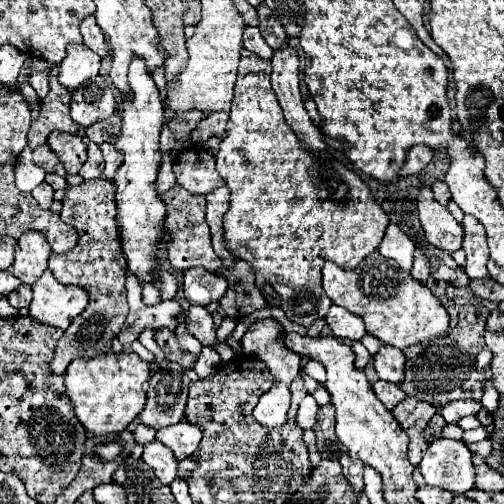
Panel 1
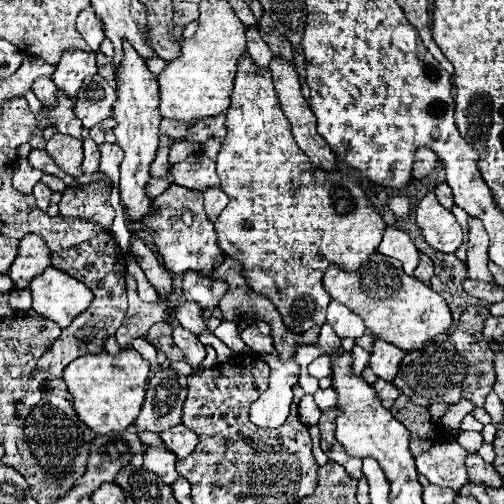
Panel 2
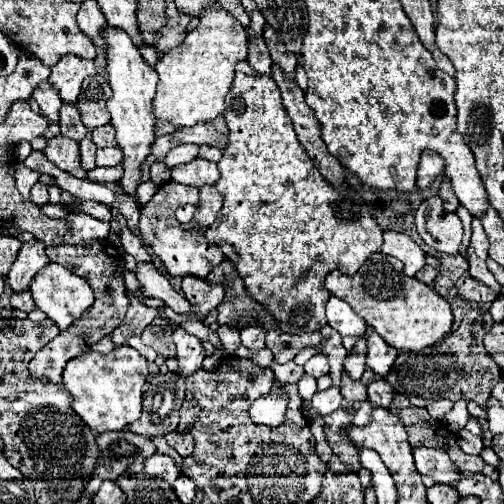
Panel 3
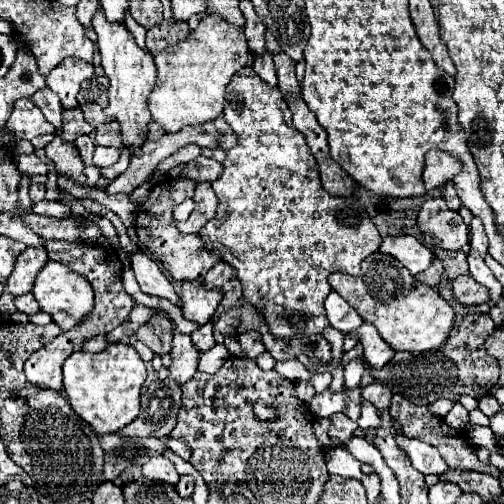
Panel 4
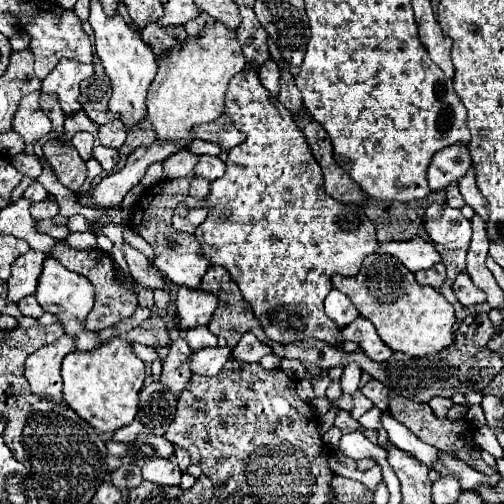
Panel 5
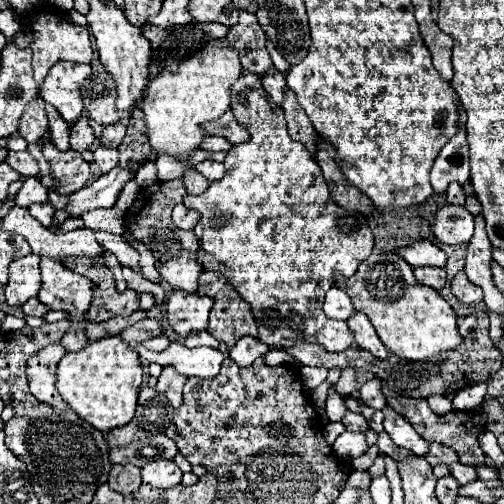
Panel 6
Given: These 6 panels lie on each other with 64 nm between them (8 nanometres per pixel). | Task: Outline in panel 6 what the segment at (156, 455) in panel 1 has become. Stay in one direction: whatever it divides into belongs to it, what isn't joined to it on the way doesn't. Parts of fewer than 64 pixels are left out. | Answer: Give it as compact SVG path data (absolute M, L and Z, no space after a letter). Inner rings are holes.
M156 458L142 468L142 482L152 484L156 488L172 488L180 484L180 480L182 480L182 470L174 464L174 460Z

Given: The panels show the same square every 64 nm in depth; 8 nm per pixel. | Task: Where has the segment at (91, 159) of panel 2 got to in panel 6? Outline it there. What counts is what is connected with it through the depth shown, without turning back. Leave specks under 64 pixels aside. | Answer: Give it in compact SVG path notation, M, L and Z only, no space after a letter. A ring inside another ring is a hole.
M80 118L76 122L76 126L70 130L70 148L76 152L86 152L86 150L90 150L92 142L94 142L92 128L88 126L86 118Z

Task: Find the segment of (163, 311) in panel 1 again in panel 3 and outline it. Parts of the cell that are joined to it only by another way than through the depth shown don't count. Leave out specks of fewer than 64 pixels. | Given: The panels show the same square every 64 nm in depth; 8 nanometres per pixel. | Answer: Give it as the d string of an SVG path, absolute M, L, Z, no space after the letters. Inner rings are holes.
M128 293L128 298L130 305L128 314L126 314L126 320L122 322L120 328L116 328L116 330L112 332L112 340L114 340L116 346L126 344L126 340L128 340L130 336L140 334L154 318L158 318L158 310L156 310L156 308L144 306L144 302L142 302L138 296L134 296L131 293Z

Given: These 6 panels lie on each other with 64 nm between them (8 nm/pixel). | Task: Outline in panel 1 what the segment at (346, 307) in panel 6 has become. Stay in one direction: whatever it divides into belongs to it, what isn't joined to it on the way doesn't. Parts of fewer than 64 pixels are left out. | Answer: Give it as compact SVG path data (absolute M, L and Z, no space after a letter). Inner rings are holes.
M336 304L330 306L328 314L326 314L326 324L332 330L332 334L340 340L360 340L366 334L364 322L360 318L356 318L354 314L350 314L346 308L340 308Z

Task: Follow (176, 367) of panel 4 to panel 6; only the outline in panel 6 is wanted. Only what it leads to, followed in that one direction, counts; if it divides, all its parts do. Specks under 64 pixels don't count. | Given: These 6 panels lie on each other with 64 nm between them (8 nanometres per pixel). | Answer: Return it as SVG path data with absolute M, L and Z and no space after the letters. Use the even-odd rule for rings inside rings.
M166 366L166 368L162 368L162 374L158 378L156 388L158 388L158 392L164 392L168 396L168 400L174 408L178 408L182 404L184 382L186 382L186 376L176 372L172 366Z

